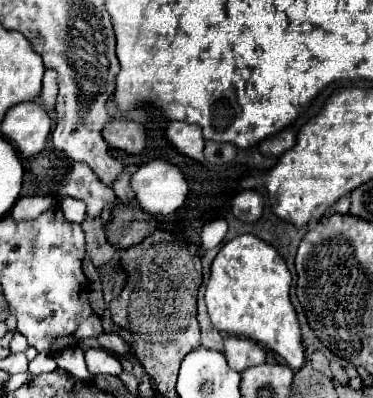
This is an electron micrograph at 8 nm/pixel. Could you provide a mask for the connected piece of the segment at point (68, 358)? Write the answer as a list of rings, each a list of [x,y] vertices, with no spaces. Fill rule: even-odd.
[[[66,348],[56,356],[56,362],[60,368],[68,370],[68,374],[72,374],[74,378],[82,380],[82,382],[92,382],[92,376],[86,368],[84,362],[84,352],[80,348]]]

